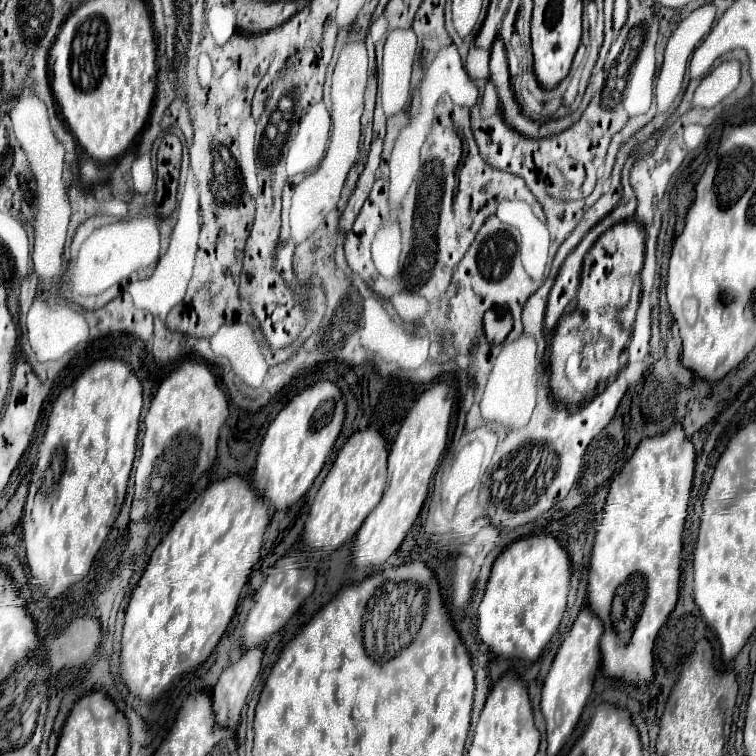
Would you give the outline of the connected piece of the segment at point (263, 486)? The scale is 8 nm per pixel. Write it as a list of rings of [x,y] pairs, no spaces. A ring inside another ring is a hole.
[[[321,381],[307,387],[277,413],[263,437],[253,473],[257,491],[263,493],[273,509],[289,509],[307,493],[307,489],[323,469],[329,451],[333,449],[343,419],[345,401],[339,387],[331,381]]]

